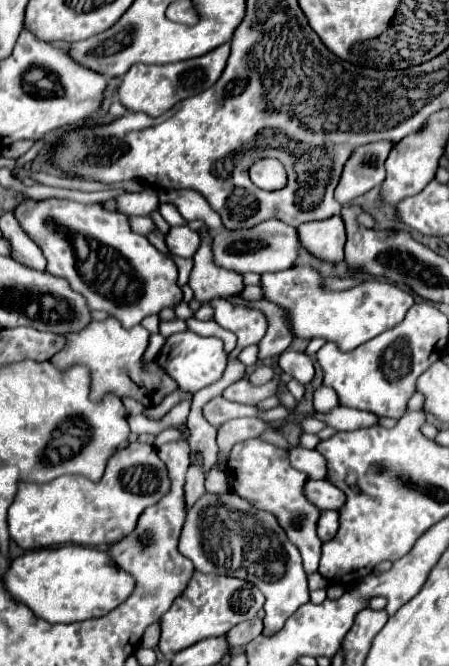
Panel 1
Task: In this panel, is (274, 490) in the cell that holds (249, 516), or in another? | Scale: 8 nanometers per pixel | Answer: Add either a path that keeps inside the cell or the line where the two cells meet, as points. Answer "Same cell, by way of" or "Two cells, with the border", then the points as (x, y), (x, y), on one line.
Two cells, with the border (230, 490), (242, 498), (249, 499), (259, 509), (275, 515), (279, 525), (285, 530), (289, 541), (299, 549), (302, 555), (303, 569), (306, 573)

